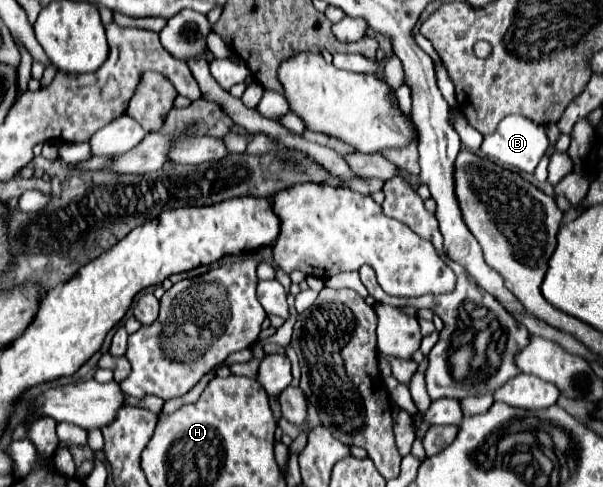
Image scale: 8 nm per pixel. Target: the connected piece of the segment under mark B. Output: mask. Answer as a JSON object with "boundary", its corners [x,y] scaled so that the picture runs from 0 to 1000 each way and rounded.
{"boundary":[[[844,236],[821,273],[801,285],[798,310],[837,339],[884,355],[910,302],[904,257],[887,257],[864,236]]]}

